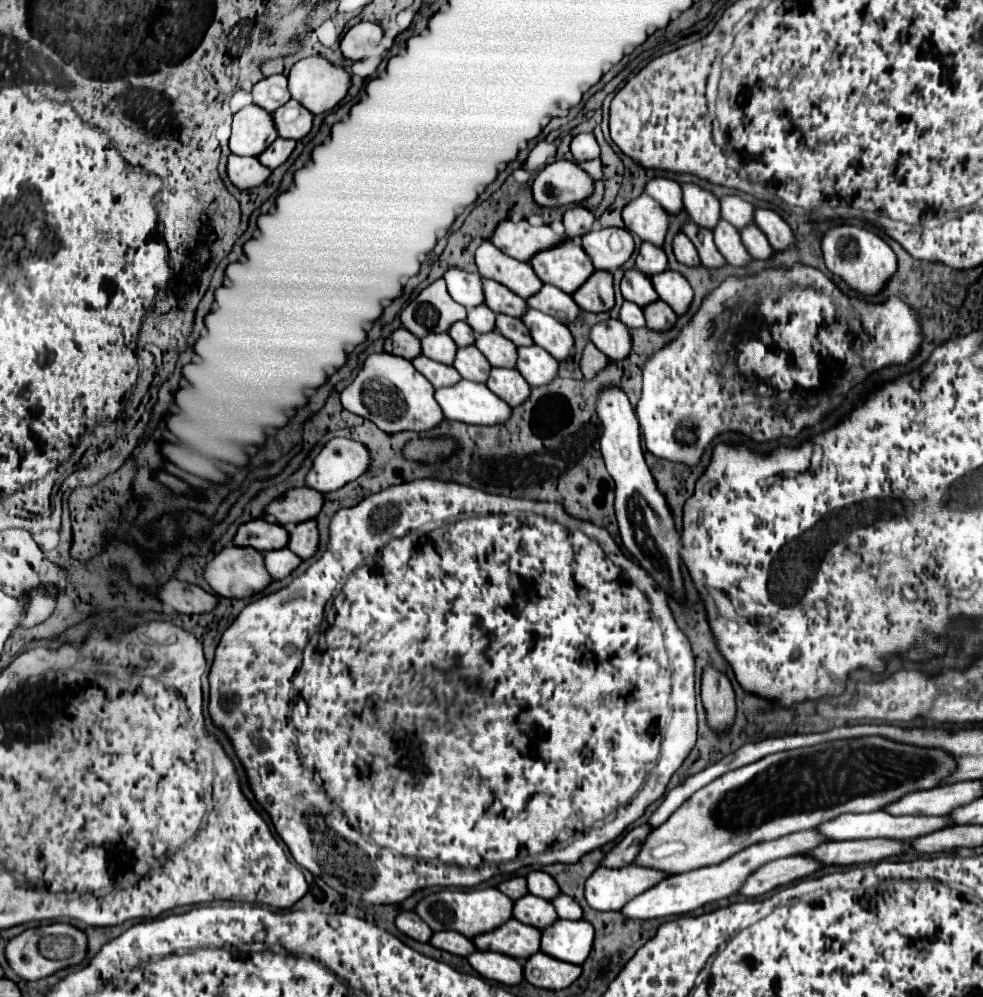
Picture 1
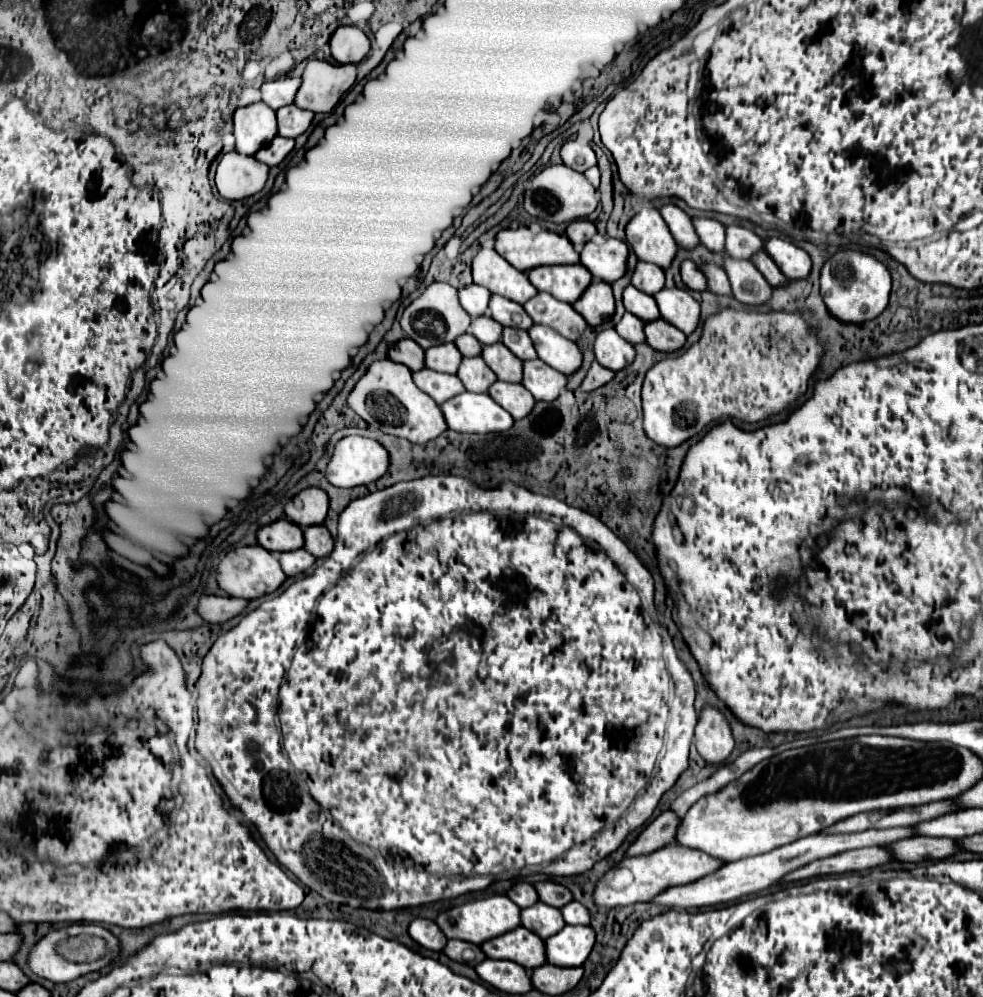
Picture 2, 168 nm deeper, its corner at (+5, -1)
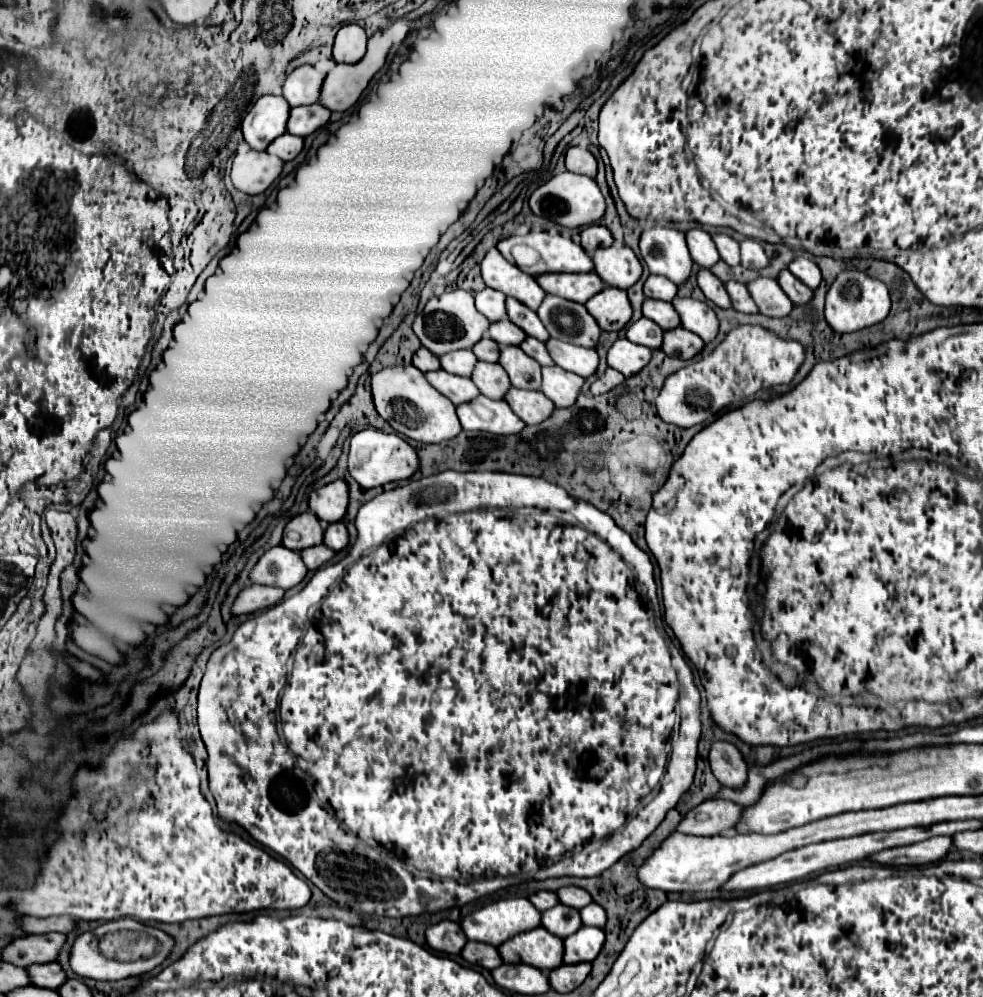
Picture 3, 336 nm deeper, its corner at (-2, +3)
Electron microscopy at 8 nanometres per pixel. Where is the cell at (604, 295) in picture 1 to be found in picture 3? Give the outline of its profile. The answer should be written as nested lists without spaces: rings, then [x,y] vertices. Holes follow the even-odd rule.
[[[604,285],[590,301],[586,301],[588,313],[598,321],[604,331],[620,331],[632,317],[632,307],[624,289]]]

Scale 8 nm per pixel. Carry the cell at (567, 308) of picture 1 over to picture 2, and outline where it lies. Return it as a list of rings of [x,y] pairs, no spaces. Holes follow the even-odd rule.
[[[537,293],[523,307],[537,325],[551,327],[569,341],[577,341],[587,327],[585,319],[569,303],[557,301],[549,293]]]

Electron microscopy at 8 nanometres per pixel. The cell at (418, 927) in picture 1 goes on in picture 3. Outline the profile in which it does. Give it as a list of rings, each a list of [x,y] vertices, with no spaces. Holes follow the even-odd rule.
[[[440,921],[426,929],[426,941],[432,949],[448,955],[456,955],[462,951],[464,943],[468,941],[464,933],[460,933],[460,925],[454,921]]]

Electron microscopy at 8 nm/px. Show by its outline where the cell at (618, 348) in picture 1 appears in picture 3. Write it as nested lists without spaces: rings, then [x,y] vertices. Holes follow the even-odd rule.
[[[622,337],[622,339],[616,339],[608,349],[606,361],[608,361],[608,367],[620,371],[624,377],[630,377],[650,361],[650,353],[652,351],[648,347],[636,345],[626,337]]]

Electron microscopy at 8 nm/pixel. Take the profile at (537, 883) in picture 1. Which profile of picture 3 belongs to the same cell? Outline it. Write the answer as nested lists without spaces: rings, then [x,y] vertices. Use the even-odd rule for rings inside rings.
[[[572,885],[570,887],[560,887],[556,891],[556,895],[558,895],[560,903],[564,903],[568,907],[574,907],[574,909],[580,909],[580,907],[584,907],[584,905],[588,905],[592,901],[588,891],[580,889],[580,887],[572,887]]]

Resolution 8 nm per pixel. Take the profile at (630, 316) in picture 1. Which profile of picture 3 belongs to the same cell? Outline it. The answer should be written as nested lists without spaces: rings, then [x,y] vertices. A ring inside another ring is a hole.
[[[642,317],[642,319],[638,319],[636,323],[632,323],[632,325],[628,327],[626,337],[628,337],[630,341],[638,343],[638,345],[646,345],[646,347],[650,347],[650,349],[658,349],[658,347],[660,347],[660,341],[662,341],[662,333],[664,333],[664,331],[662,331],[654,321]]]

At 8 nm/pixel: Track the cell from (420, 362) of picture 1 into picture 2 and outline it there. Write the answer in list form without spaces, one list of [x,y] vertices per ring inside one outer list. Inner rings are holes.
[[[421,369],[421,371],[413,373],[413,381],[421,391],[431,395],[437,405],[443,405],[457,393],[465,391],[465,387],[457,375],[443,375],[443,373],[431,371],[431,369]]]

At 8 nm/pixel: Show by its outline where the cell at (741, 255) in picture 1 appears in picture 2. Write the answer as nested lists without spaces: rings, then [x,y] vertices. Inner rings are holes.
[[[723,253],[723,257],[735,299],[751,307],[765,305],[771,299],[771,285],[761,275],[761,271],[757,271],[757,267],[751,261],[733,259],[727,253]]]

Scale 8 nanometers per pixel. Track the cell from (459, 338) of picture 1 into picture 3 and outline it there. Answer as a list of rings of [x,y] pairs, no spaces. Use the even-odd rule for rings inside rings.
[[[482,337],[482,339],[472,347],[472,351],[474,351],[474,355],[476,355],[480,361],[490,361],[490,363],[498,361],[498,355],[500,355],[500,347],[498,347],[492,339],[488,339],[488,337]]]

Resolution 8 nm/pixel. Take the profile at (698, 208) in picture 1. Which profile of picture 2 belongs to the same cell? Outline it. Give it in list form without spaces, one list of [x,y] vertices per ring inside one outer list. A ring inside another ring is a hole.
[[[693,219],[695,231],[701,239],[701,243],[711,253],[723,253],[725,249],[725,227],[719,221],[713,219]]]

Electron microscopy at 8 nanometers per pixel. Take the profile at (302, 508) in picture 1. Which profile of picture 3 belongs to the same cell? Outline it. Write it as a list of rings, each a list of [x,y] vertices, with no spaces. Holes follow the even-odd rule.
[[[334,481],[312,491],[308,497],[308,507],[320,521],[340,521],[348,507],[348,485],[344,481]]]

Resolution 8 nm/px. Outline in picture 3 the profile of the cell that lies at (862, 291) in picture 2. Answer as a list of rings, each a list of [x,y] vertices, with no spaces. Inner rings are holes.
[[[842,271],[826,293],[826,319],[838,333],[852,333],[886,319],[890,311],[888,287],[862,271]]]

